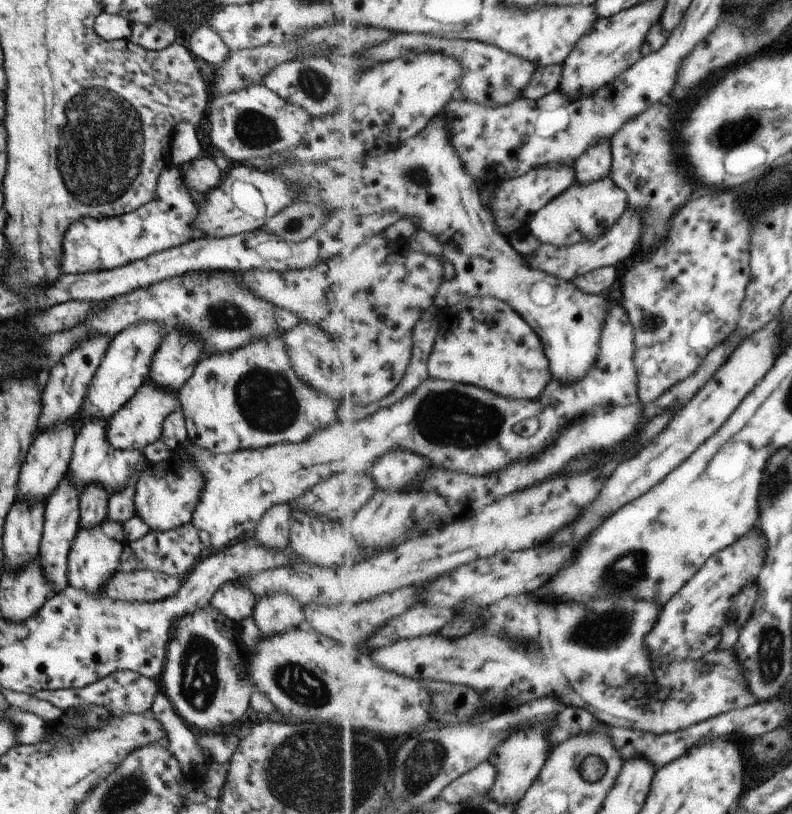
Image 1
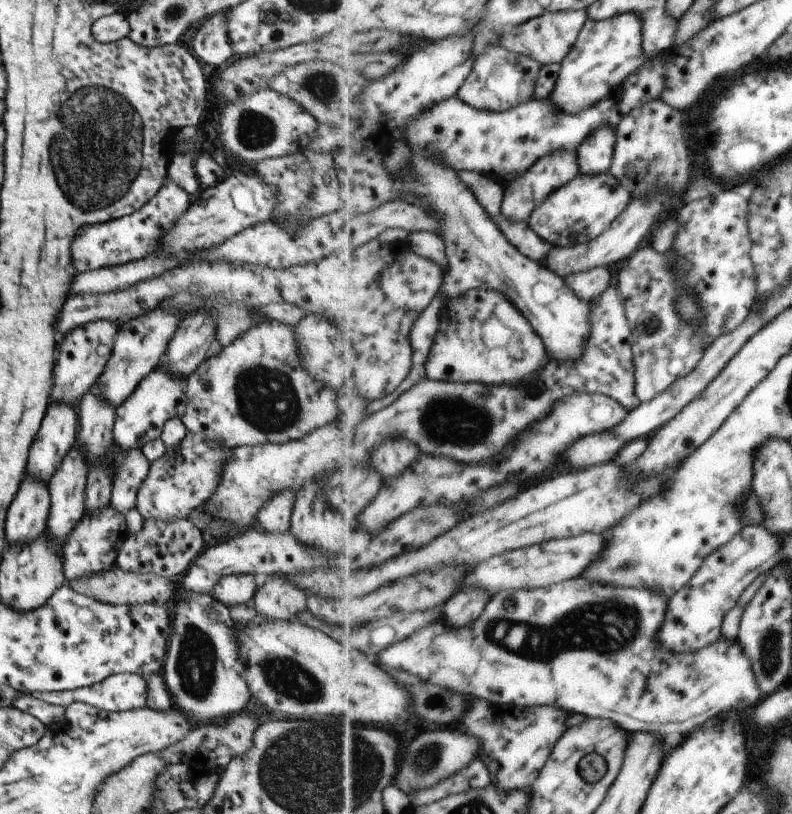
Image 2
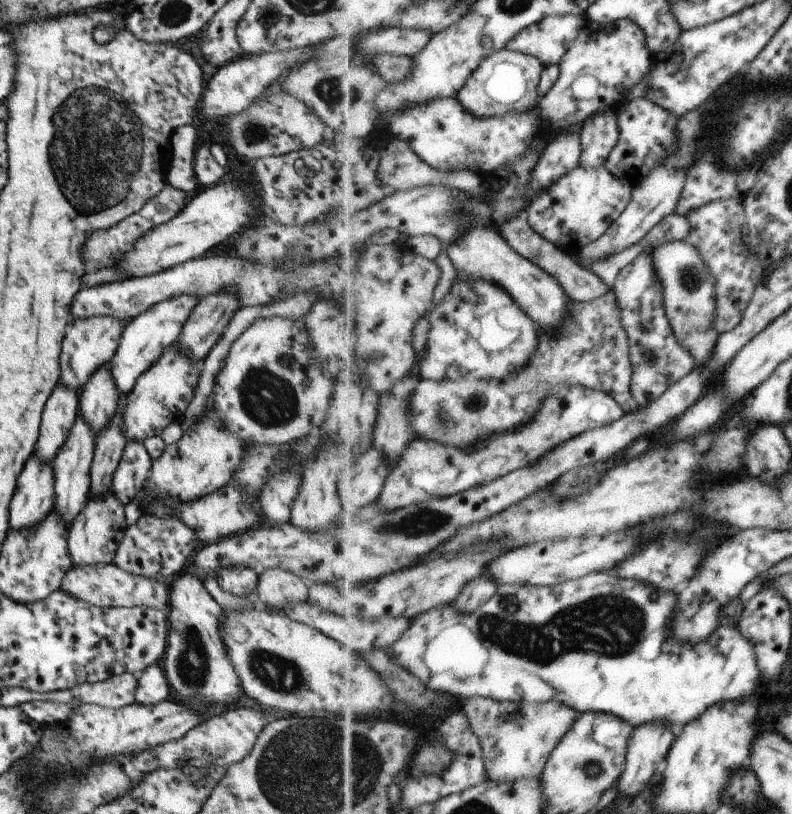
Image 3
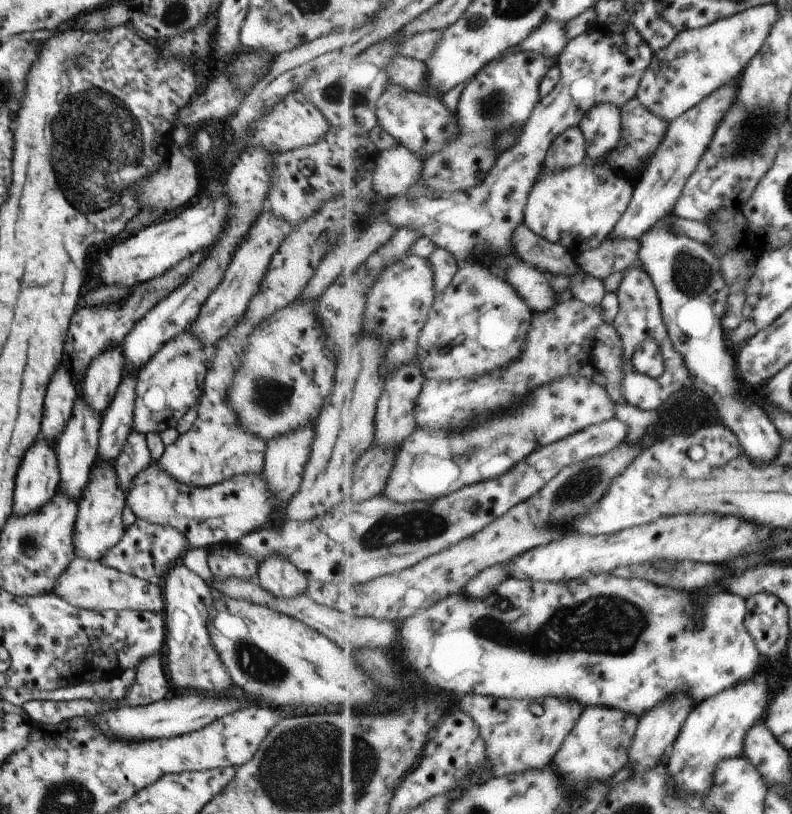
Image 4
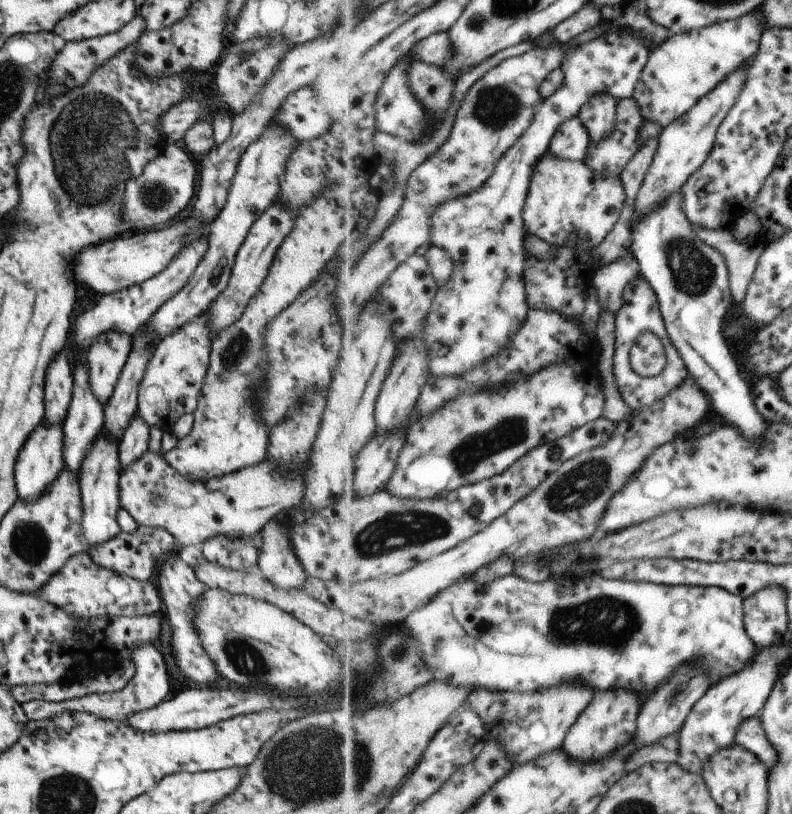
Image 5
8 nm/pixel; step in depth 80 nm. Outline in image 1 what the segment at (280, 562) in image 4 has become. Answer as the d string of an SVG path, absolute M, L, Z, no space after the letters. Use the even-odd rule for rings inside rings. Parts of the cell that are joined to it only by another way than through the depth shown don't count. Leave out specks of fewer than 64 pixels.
M271 592L258 598L251 616L263 637L305 624L303 606L287 593Z

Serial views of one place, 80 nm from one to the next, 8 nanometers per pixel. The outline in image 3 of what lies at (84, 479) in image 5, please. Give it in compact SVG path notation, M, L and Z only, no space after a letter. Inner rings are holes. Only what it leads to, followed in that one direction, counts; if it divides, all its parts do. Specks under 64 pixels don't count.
M111 490L105 491L101 496L88 496L80 512L73 517L71 524L67 526L66 547L72 565L111 563L113 553L122 541L126 528L124 506Z

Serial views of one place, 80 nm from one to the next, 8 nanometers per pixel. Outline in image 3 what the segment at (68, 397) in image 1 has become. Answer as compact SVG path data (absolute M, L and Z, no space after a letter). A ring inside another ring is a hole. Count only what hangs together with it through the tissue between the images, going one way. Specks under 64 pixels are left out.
M95 316L95 318L81 318L81 320L77 318L71 324L67 324L65 338L61 342L61 354L59 354L61 382L69 388L83 386L95 369L113 356L125 324L127 322L124 320L117 320L111 316Z

